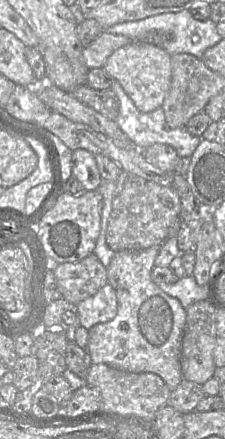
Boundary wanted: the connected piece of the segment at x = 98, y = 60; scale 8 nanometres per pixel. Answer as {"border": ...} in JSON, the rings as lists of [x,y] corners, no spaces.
{"border":[[[103,31],[88,46],[82,49],[85,65],[91,68],[102,68],[107,58],[117,49],[130,44],[132,40],[124,35]]]}

